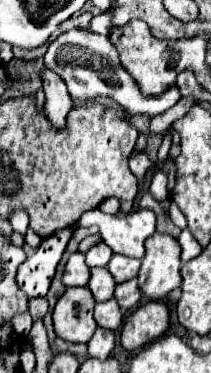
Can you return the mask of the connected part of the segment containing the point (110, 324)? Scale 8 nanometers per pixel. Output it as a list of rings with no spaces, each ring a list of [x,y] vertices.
[[[116,299],[104,301],[104,303],[96,303],[96,311],[94,311],[94,319],[100,327],[106,327],[110,331],[120,329],[122,325],[122,311],[116,303]]]

